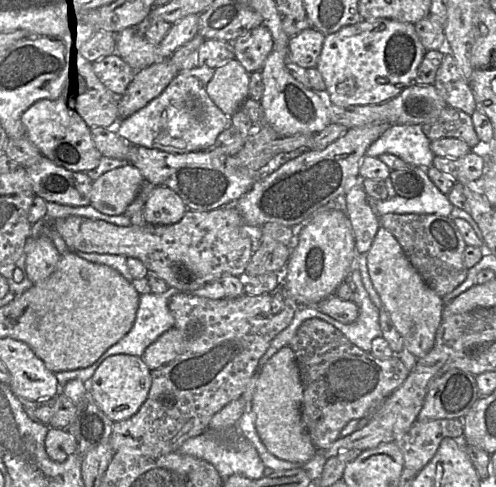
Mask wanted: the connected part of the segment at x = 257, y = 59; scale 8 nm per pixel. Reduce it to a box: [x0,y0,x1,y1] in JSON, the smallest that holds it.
[234,25,273,72]

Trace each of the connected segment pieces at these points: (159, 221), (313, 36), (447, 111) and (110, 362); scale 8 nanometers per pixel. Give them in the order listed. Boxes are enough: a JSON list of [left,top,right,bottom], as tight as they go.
[[144,186,187,225],[288,27,325,69],[421,106,480,148],[88,354,151,422]]

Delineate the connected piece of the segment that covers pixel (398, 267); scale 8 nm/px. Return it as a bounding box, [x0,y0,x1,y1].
[366,222,442,359]

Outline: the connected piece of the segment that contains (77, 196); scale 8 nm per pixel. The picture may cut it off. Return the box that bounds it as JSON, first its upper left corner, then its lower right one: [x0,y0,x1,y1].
[25,155,93,206]

